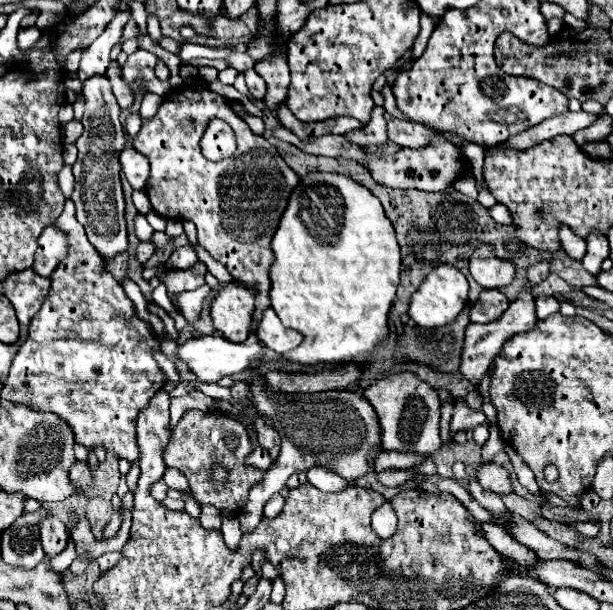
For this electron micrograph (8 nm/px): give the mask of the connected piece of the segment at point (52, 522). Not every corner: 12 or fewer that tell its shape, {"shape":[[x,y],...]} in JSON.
{"shape":[[60,519],[40,521],[46,555],[58,555],[70,533]]}

